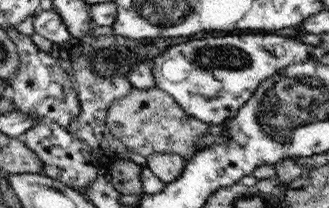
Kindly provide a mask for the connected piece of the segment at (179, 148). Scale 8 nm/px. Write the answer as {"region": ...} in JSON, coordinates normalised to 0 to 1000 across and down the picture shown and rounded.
{"region":[[[474,418],[422,433],[398,423],[386,457],[350,476],[319,553],[319,596],[337,654],[359,663],[398,731],[447,755],[462,736],[541,740],[574,774],[590,731],[623,702],[593,702],[593,678],[632,644],[632,596],[556,534],[520,462]]]}

